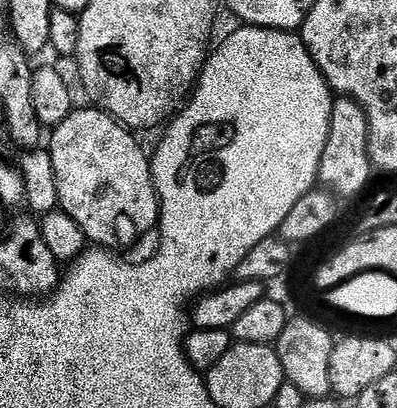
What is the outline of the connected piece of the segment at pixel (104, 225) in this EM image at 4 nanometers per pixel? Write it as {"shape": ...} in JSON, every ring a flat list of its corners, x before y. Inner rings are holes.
{"shape":[[87,105,79,111,73,109,69,111,65,119,53,126,50,133,52,133,52,147,50,146,50,154,52,157,52,164,54,165,54,177,56,178,56,197,58,200,59,210,65,211,78,225,78,229,82,229,85,240,89,244,95,245,100,249,117,249,116,247,128,247,135,241,139,235,144,235,148,230,155,228,160,221,159,210,153,209,154,207,154,188,152,185,152,169,150,166,149,156,144,156,142,148,136,144,136,139,131,130,125,127,123,123,117,123,107,111,97,109,95,106]]}

